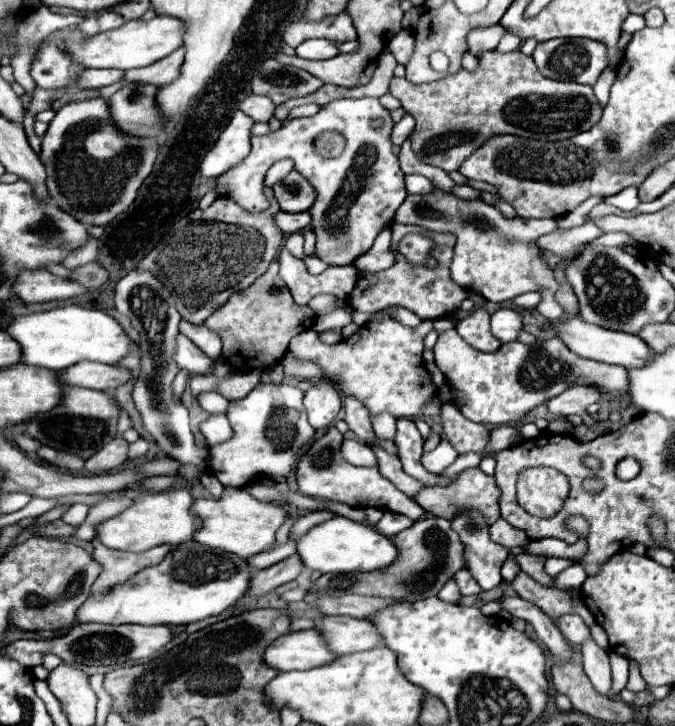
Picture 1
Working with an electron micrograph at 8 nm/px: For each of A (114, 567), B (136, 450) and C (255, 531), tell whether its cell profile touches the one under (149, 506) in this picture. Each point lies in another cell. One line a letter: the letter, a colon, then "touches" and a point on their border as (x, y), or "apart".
A: touches (130, 551)
B: apart
C: touches (196, 516)

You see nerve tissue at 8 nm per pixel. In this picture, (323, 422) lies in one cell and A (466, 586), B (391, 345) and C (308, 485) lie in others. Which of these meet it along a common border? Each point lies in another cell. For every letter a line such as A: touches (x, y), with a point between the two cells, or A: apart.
A: apart
B: touches (338, 390)
C: touches (326, 429)

